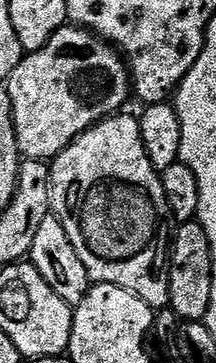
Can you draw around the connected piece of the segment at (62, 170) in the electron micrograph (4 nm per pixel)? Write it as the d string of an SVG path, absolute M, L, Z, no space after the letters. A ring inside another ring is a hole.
M114 114L108 116L105 120L93 125L86 130L82 136L78 136L64 148L51 164L51 201L52 215L57 217L59 222L63 222L63 230L67 230L67 238L71 238L71 246L75 246L75 254L79 254L83 266L87 266L87 274L93 284L110 284L111 286L119 286L123 290L127 290L131 294L135 294L139 298L143 298L143 302L147 302L149 307L154 310L160 308L168 309L169 305L169 265L171 251L171 217L169 207L167 206L167 198L163 194L163 186L161 185L161 177L157 167L151 162L151 158L147 158L147 150L143 146L143 138L141 137L141 122L136 115L125 116L126 114Z

